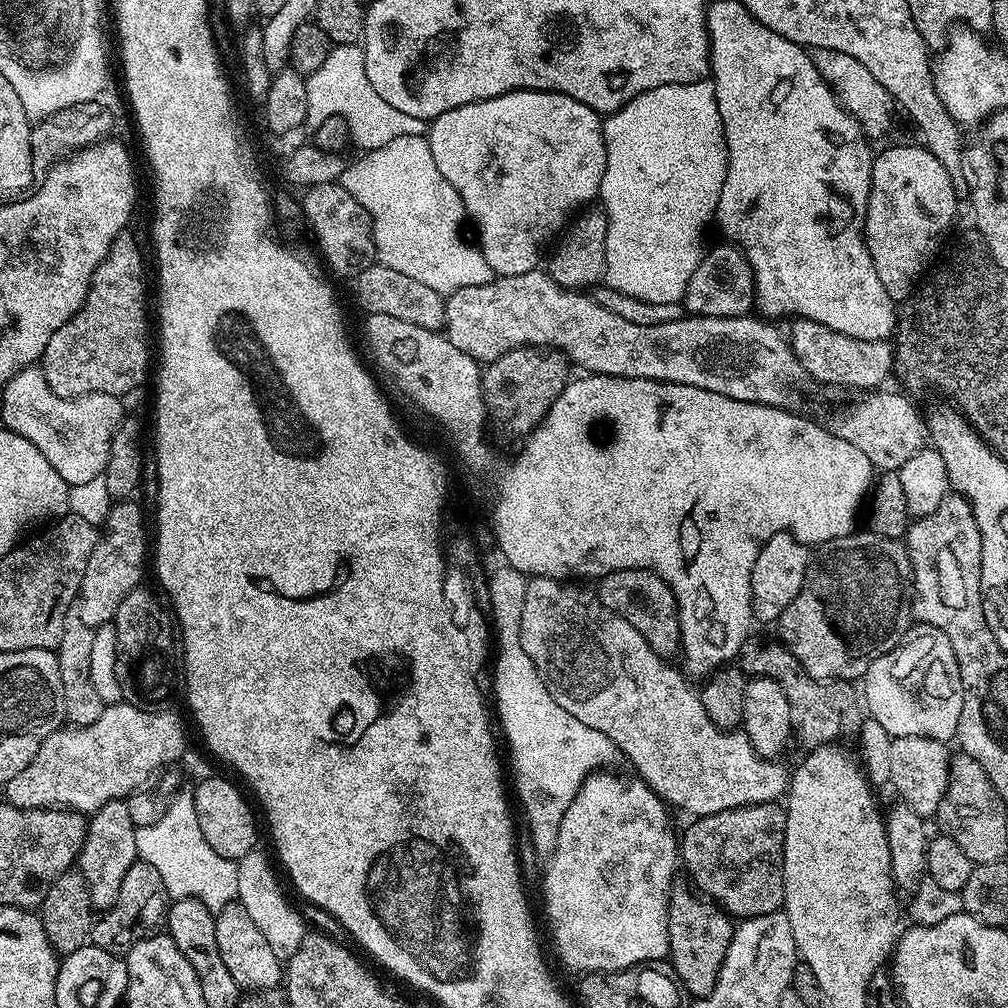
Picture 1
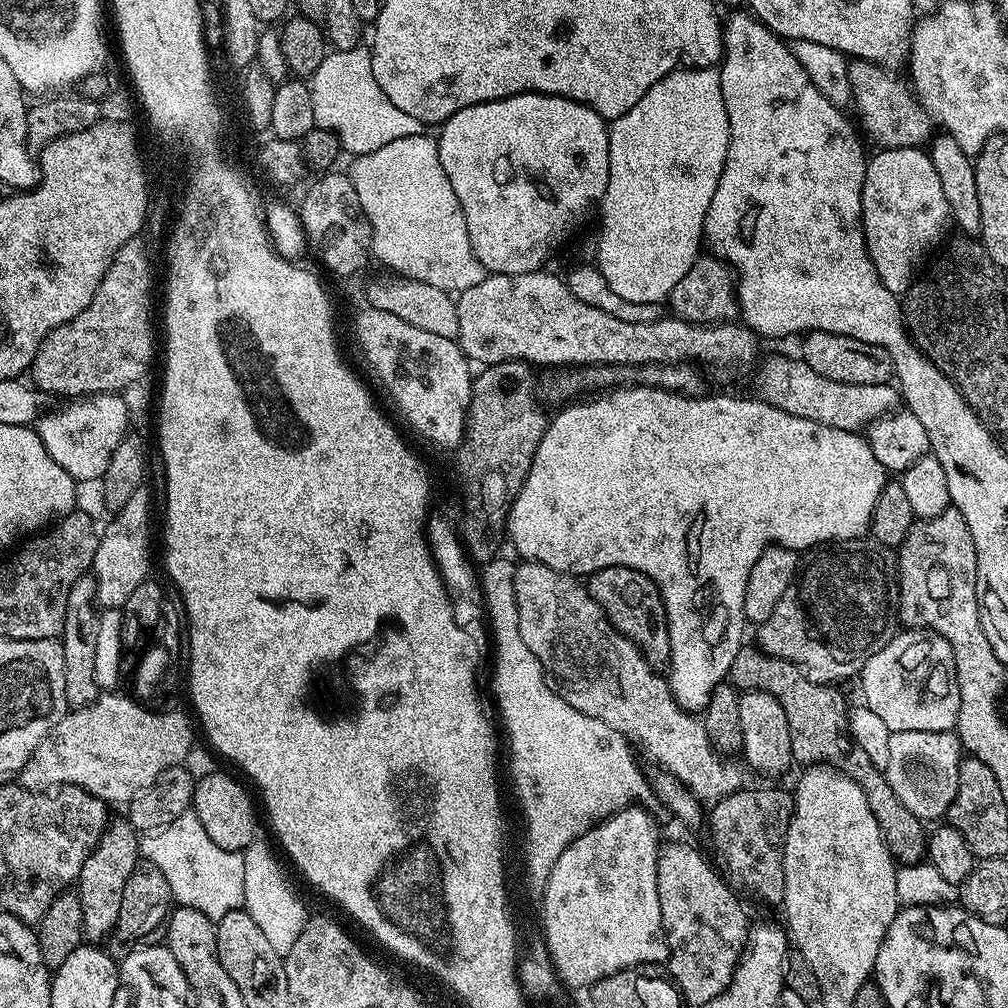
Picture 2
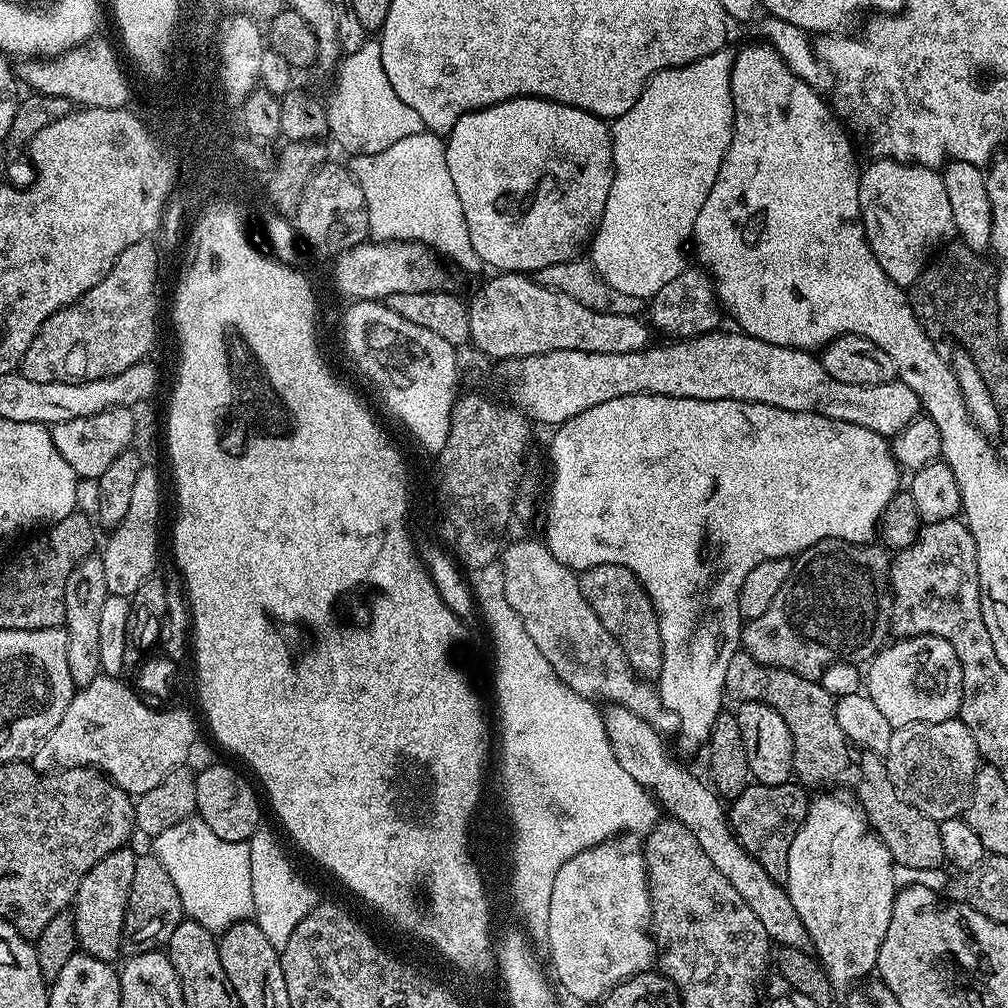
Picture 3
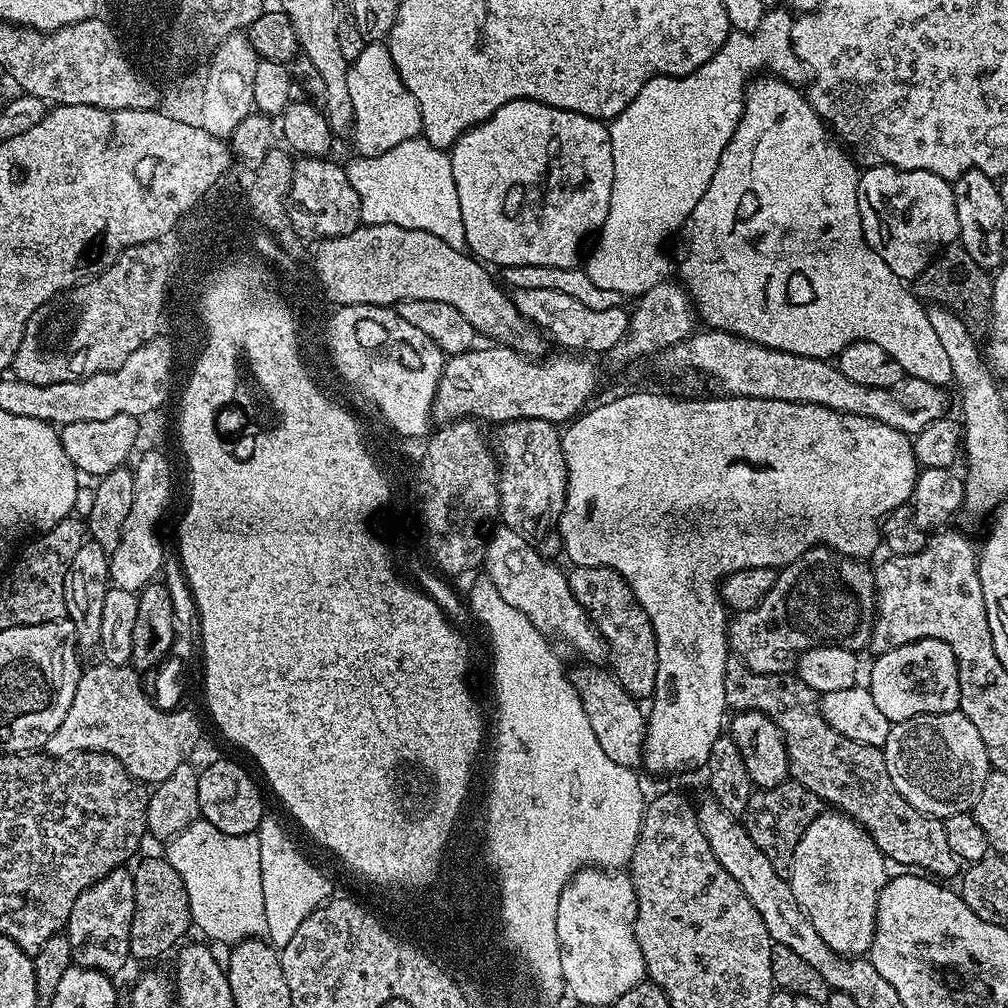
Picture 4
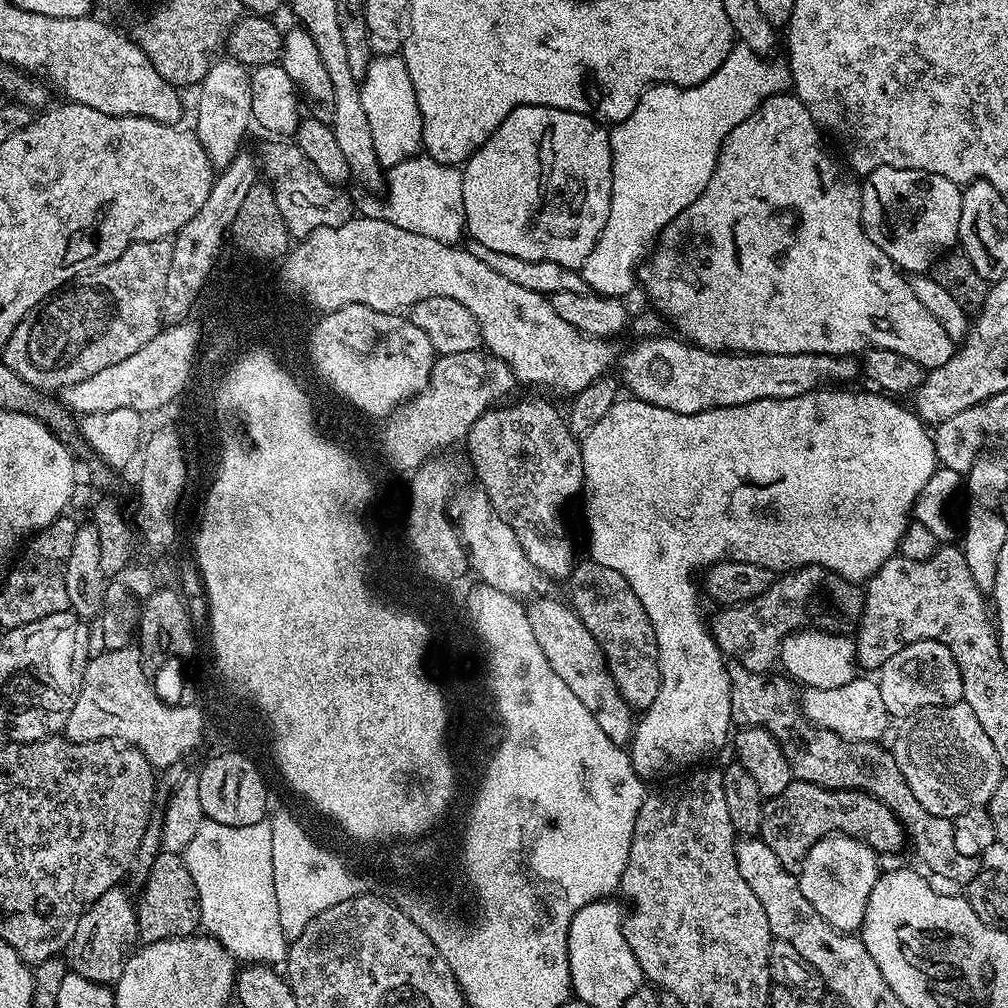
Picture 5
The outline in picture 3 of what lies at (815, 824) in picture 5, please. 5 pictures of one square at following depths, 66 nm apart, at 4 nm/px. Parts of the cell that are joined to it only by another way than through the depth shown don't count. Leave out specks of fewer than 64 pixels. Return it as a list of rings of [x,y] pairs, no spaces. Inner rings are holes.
[[[755,782],[749,783],[748,787],[742,790],[742,794],[738,794],[731,801],[730,807],[727,809],[728,825],[732,827],[732,835],[738,838],[738,842],[747,852],[752,855],[762,866],[762,870],[766,870],[766,874],[770,874],[770,878],[776,884],[784,884],[788,879],[788,855],[790,854],[790,842],[794,842],[794,834],[802,826],[802,822],[808,813],[810,796],[807,791],[799,783],[789,782],[779,784],[778,786],[766,786]]]

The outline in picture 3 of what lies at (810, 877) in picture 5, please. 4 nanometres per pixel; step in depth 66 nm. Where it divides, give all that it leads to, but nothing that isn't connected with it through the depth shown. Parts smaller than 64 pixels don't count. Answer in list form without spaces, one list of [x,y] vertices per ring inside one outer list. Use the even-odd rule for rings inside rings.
[[[840,794],[817,796],[820,797],[817,800],[815,797],[809,803],[806,818],[794,834],[794,842],[790,842],[786,887],[802,926],[806,926],[811,951],[824,967],[829,984],[833,989],[840,990],[852,986],[847,984],[854,983],[876,968],[876,959],[890,926],[890,914],[898,889],[894,882],[890,850],[886,850],[884,843],[872,831],[859,807],[851,799],[843,800]]]

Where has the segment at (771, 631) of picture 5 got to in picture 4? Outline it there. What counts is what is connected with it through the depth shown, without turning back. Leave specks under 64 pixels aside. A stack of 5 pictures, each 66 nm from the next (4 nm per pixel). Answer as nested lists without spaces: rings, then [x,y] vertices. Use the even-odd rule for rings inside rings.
[[[827,546],[809,548],[794,562],[785,564],[777,571],[774,586],[770,586],[770,594],[766,594],[766,598],[762,598],[762,602],[758,602],[758,606],[754,606],[754,610],[737,612],[729,619],[728,647],[731,655],[738,657],[750,670],[754,670],[758,674],[778,674],[779,672],[792,672],[797,667],[801,652],[805,652],[807,648],[818,648],[821,644],[837,644],[838,647],[849,648],[854,653],[859,653],[860,648],[867,649],[872,643],[872,628],[876,624],[876,581],[873,569],[867,568],[864,564],[867,563],[860,558],[842,558],[840,553],[832,551]]]

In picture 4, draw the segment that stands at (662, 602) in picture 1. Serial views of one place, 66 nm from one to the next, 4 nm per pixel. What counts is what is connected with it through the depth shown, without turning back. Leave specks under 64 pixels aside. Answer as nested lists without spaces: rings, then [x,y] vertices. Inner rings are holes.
[[[582,566],[573,567],[571,571],[567,573],[570,590],[577,602],[584,607],[588,619],[596,625],[597,632],[604,639],[610,660],[612,656],[611,675],[631,696],[651,697],[658,678],[656,635],[650,626],[646,610],[642,610],[638,598],[634,598],[632,585],[627,584],[622,574],[613,568]]]

